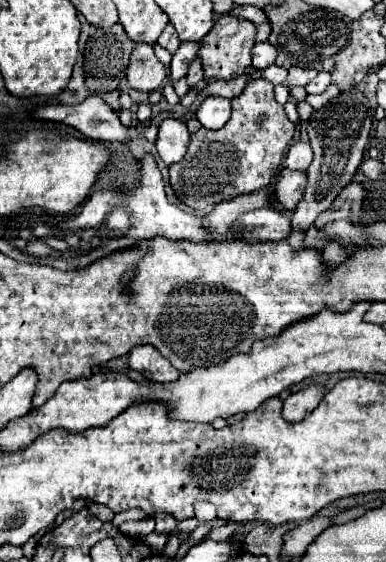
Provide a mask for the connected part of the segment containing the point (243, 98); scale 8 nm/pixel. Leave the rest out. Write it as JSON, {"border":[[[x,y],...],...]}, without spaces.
{"border":[[[253,79],[247,83],[243,93],[231,99],[231,107],[231,119],[225,127],[219,131],[207,131],[201,127],[191,135],[185,157],[169,167],[175,195],[195,211],[203,211],[223,199],[255,193],[261,187],[271,185],[281,165],[281,157],[295,137],[295,123],[287,119],[283,105],[273,97],[273,83],[265,79]]]}

